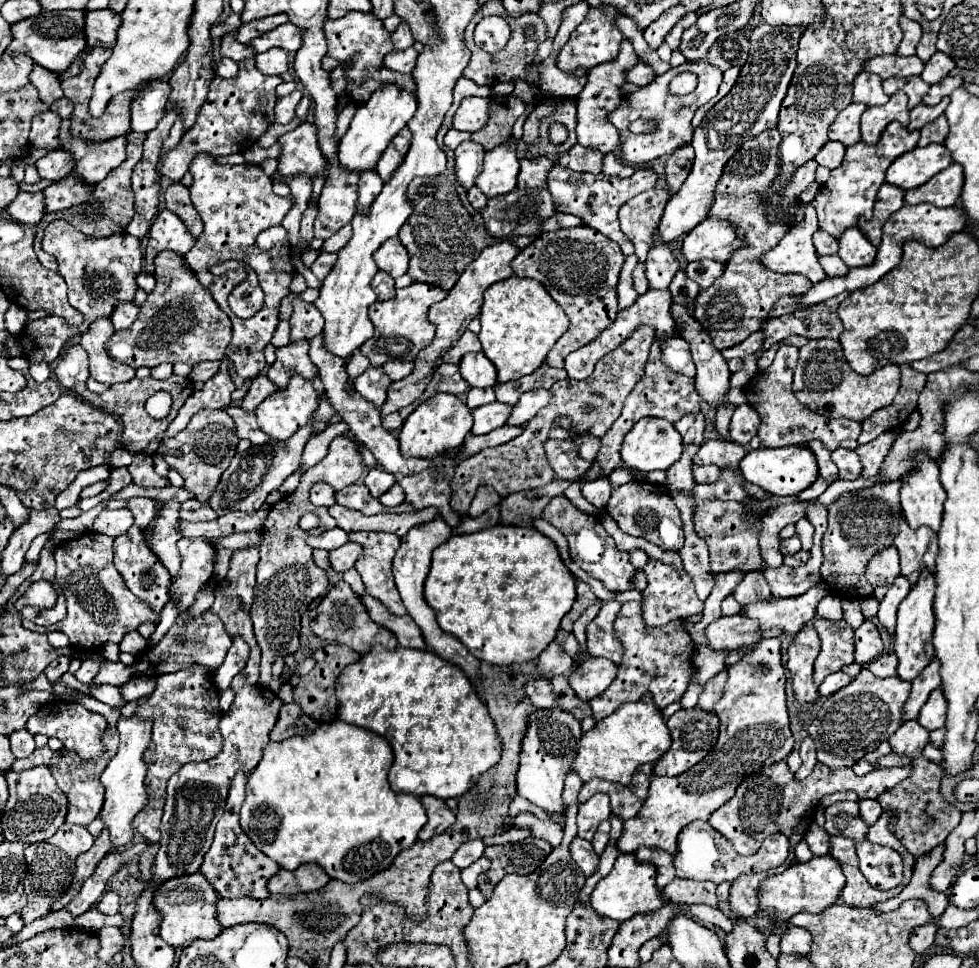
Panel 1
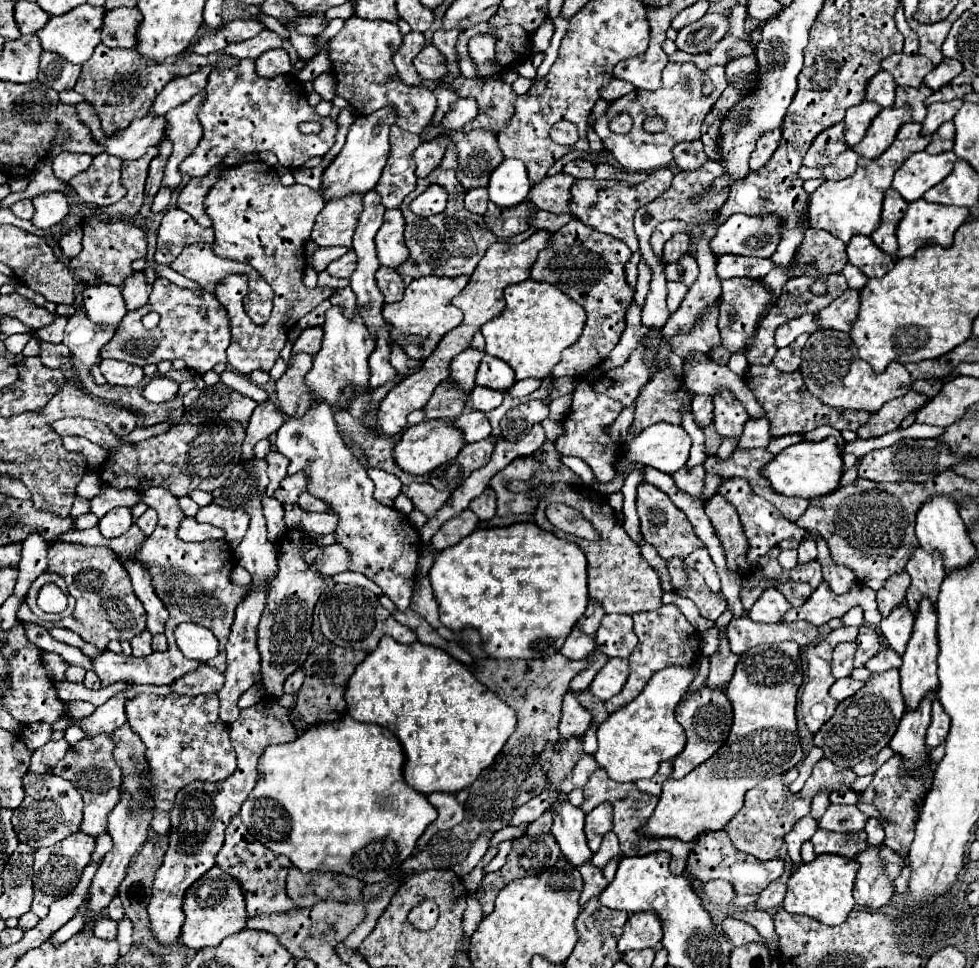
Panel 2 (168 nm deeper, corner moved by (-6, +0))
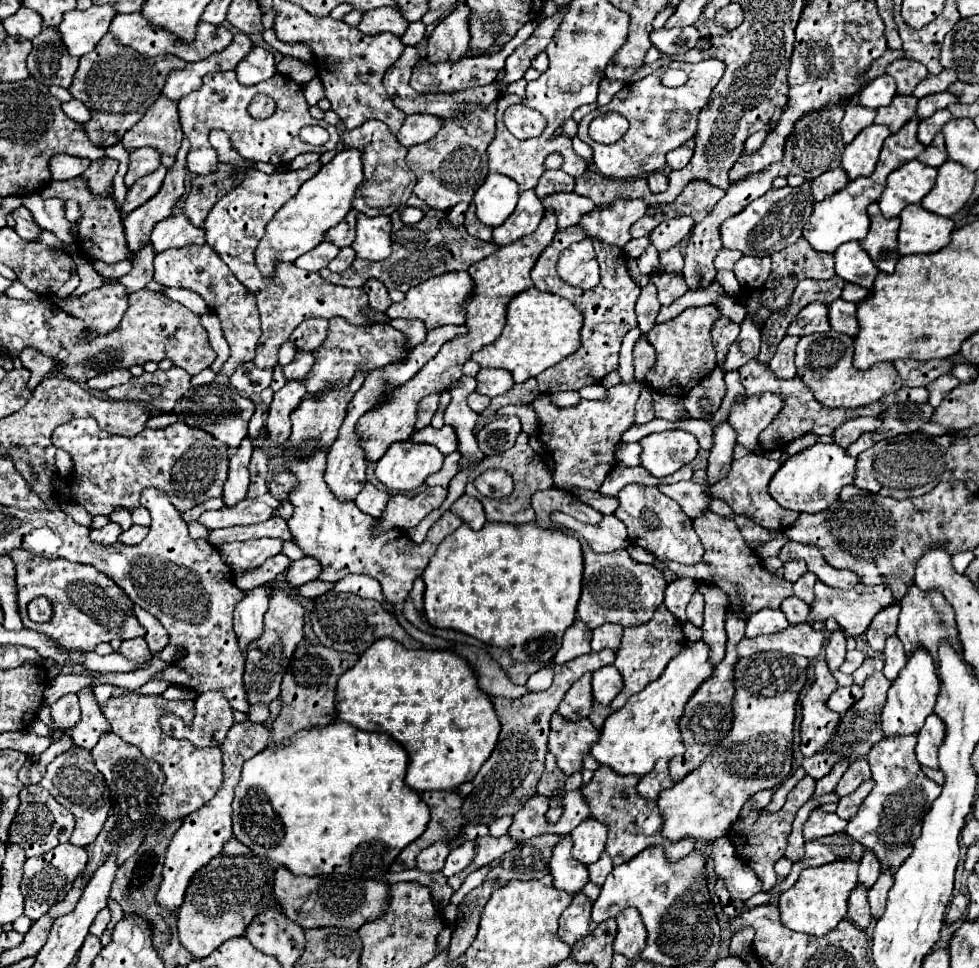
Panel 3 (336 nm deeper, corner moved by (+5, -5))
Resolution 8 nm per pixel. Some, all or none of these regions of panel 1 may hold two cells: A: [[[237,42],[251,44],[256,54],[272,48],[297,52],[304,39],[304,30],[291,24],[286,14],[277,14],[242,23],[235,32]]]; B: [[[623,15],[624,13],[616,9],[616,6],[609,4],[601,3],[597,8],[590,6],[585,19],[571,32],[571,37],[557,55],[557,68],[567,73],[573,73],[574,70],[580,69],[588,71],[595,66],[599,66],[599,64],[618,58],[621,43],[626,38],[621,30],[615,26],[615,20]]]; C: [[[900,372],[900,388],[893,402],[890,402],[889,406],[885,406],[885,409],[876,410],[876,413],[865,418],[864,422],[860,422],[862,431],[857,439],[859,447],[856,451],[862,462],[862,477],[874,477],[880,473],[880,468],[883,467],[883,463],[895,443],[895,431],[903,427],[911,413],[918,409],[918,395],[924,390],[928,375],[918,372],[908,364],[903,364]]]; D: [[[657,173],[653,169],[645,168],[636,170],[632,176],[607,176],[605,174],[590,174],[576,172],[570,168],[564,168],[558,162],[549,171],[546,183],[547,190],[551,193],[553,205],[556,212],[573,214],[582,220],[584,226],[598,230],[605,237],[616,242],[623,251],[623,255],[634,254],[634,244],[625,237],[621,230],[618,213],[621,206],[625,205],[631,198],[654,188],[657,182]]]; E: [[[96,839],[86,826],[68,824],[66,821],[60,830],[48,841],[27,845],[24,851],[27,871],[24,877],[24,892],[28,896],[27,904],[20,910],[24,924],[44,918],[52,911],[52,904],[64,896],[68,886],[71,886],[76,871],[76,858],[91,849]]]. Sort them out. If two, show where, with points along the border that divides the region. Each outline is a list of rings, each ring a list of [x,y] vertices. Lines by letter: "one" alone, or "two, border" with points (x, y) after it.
A: two, border (287, 21), (254, 37), (249, 42)
B: one
C: two, border (894, 432), (891, 430), (884, 431), (868, 442), (859, 445)
D: one
E: one

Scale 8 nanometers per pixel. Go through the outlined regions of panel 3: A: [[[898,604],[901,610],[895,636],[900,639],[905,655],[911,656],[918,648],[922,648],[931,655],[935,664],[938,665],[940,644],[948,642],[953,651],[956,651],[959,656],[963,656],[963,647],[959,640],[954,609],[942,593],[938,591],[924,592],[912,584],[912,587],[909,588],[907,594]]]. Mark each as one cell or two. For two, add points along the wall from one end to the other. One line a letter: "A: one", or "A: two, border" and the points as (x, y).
A: one

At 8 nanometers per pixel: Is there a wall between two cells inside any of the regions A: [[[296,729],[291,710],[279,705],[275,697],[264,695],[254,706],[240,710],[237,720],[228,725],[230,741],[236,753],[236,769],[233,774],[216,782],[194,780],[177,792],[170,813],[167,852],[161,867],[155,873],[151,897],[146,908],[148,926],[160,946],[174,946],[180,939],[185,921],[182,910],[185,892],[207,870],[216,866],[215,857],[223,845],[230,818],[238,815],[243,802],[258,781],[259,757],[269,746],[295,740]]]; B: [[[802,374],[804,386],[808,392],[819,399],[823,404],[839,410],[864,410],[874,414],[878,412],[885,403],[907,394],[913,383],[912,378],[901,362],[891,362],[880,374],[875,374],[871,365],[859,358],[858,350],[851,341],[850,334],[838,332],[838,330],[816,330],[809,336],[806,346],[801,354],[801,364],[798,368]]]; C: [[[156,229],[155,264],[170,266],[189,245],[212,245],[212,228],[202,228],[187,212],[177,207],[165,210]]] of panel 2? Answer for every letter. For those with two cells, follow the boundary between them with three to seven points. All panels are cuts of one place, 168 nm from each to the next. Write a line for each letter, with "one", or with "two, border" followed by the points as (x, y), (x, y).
A: one
B: one
C: one

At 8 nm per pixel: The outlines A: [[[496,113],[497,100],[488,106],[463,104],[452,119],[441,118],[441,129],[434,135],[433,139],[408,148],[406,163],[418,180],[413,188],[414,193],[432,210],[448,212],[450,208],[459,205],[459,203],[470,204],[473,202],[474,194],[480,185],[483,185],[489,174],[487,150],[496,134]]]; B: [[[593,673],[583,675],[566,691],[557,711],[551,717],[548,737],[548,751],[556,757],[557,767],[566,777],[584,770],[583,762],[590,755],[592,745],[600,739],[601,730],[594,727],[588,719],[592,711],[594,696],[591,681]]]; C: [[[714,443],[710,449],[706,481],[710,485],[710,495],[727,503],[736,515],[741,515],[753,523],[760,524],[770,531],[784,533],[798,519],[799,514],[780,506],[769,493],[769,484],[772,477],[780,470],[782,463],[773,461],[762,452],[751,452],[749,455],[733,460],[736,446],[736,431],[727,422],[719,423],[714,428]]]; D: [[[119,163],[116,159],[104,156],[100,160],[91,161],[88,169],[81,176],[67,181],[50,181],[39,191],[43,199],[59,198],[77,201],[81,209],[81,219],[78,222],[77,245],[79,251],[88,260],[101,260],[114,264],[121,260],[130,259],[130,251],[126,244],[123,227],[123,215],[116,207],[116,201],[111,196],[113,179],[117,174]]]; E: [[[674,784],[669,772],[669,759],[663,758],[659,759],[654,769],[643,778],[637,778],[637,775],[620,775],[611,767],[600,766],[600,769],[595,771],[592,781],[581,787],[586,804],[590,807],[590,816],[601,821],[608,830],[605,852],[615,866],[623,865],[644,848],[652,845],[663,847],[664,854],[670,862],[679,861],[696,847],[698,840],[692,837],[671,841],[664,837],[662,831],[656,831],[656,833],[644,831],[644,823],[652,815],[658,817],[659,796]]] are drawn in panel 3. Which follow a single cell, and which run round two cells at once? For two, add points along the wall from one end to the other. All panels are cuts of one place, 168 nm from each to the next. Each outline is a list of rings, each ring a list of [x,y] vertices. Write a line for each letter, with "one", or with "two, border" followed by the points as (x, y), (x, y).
A: one
B: two, border (555, 713), (557, 712), (563, 718), (569, 720), (582, 717), (587, 718)
C: two, border (733, 460), (727, 474), (710, 486)
D: two, border (80, 177), (85, 180), (93, 192), (110, 196)
E: two, border (640, 778), (636, 789), (645, 798), (656, 800)

